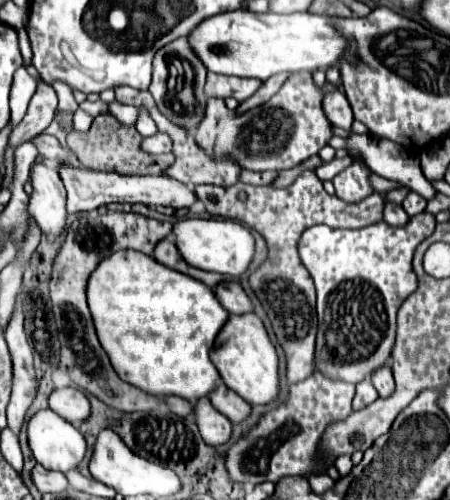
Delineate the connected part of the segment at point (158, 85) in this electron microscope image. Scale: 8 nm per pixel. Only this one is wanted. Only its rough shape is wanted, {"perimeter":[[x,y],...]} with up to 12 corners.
{"perimeter":[[182,37],[156,51],[156,107],[186,131],[204,119],[206,69]]}

